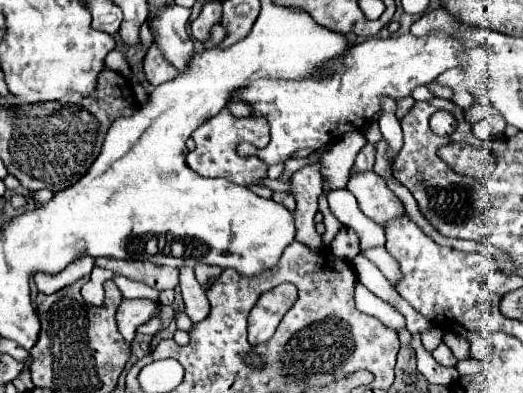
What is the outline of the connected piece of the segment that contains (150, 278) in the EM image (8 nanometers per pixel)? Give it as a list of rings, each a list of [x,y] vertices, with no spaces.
[[[102,257],[96,259],[96,265],[102,269],[110,269],[118,275],[124,275],[134,281],[142,281],[154,289],[174,289],[178,285],[178,269],[154,265],[150,261],[126,261],[126,259],[112,259]]]

